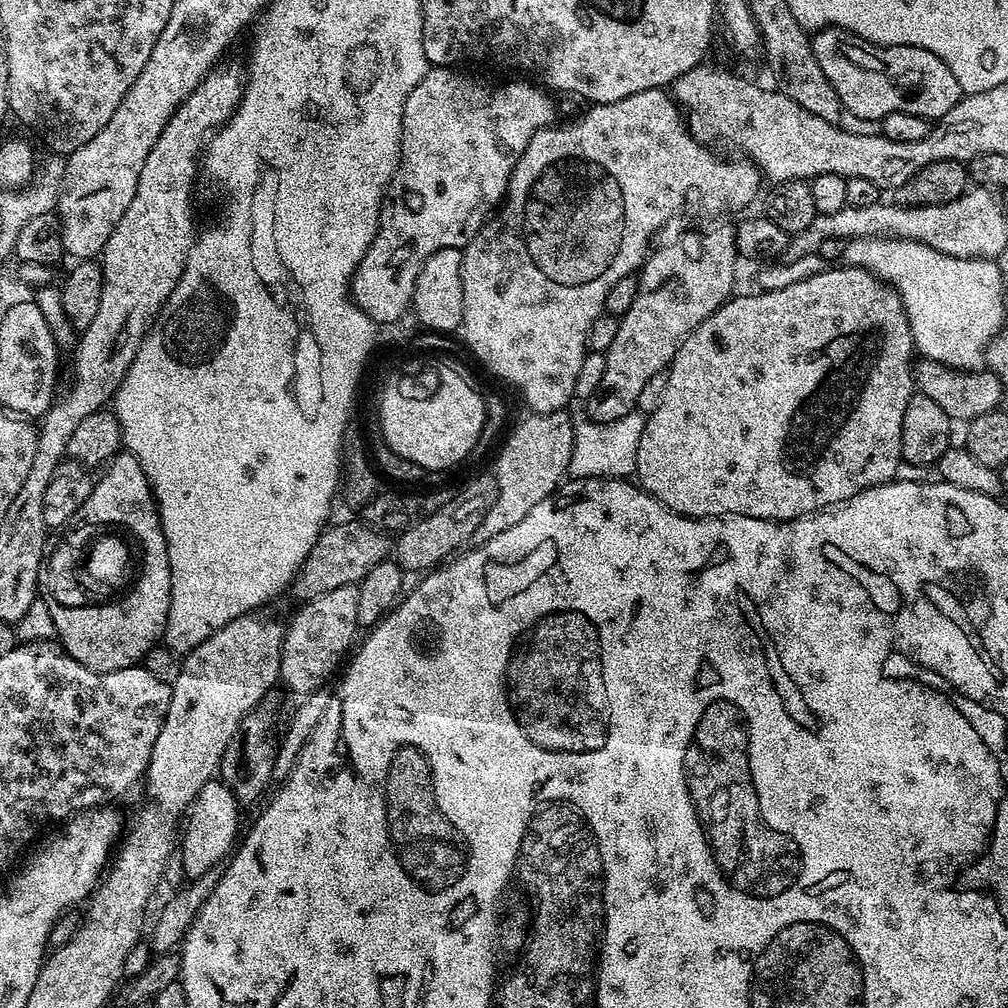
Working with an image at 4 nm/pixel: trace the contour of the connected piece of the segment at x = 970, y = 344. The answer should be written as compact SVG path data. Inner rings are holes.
M880 236L853 239L847 245L846 252L852 255L851 267L863 268L875 274L894 289L904 307L904 315L908 318L915 351L923 359L957 370L976 370L985 363L988 343L1002 331L1000 321L1004 318L1004 292L1000 289L999 278L990 269L983 268L980 265L983 263L959 256L947 256L930 246L919 244L917 240Z

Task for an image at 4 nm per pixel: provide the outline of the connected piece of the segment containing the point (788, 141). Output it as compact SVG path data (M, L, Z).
M706 64L691 68L686 74L680 76L672 85L672 94L679 105L696 112L697 116L704 118L712 128L722 124L732 130L737 127L742 128L740 134L749 152L747 153L749 159L756 164L763 175L767 177L769 175L775 183L784 183L787 180L811 180L820 174L834 173L844 179L867 178L882 190L888 188L898 190L918 170L934 162L956 160L967 164L974 158L981 157L982 154L988 154L988 134L984 126L984 110L986 110L984 91L961 97L960 101L918 142L893 142L881 135L868 137L847 134L835 123L803 110L798 102L794 102L792 98L777 89L764 90L752 82L731 76L728 72L708 68Z

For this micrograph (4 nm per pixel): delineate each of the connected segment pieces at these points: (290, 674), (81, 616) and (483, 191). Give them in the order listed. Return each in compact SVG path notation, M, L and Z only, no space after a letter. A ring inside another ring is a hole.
M339 586L297 608L296 617L287 621L284 644L280 648L280 680L296 698L303 698L323 685L320 683L339 666L344 651L353 647L352 639L358 633L358 587Z
M127 450L117 452L104 470L104 477L97 484L91 485L84 506L96 521L118 522L118 526L126 526L128 532L133 531L136 536L140 536L144 543L141 562L143 577L134 592L128 595L126 602L117 607L52 612L59 647L79 664L85 664L95 672L113 672L119 668L139 665L147 652L163 637L170 610L168 543L146 474L136 457Z
M452 66L429 67L422 82L418 82L418 86L414 86L414 90L410 90L410 98L406 98L406 106L402 114L402 135L400 136L400 167L396 169L396 174L393 176L392 183L386 193L386 203L380 209L380 228L370 242L362 262L356 267L356 274L350 285L355 303L359 304L361 310L367 312L368 317L376 321L377 325L394 322L404 312L409 311L414 286L418 282L418 274L422 270L426 258L430 258L430 254L447 248L462 250L478 235L486 221L493 215L494 209L503 201L508 191L508 179L512 177L512 171L516 168L516 161L519 160L526 150L526 146L532 141L532 136L549 123L548 115L552 112L552 104L543 96L545 93L539 87L536 87L537 89L531 88L530 85L516 80L513 84L504 84L501 88L494 89L493 92L487 92L486 89L479 88L470 77L463 76L460 72L463 71Z

